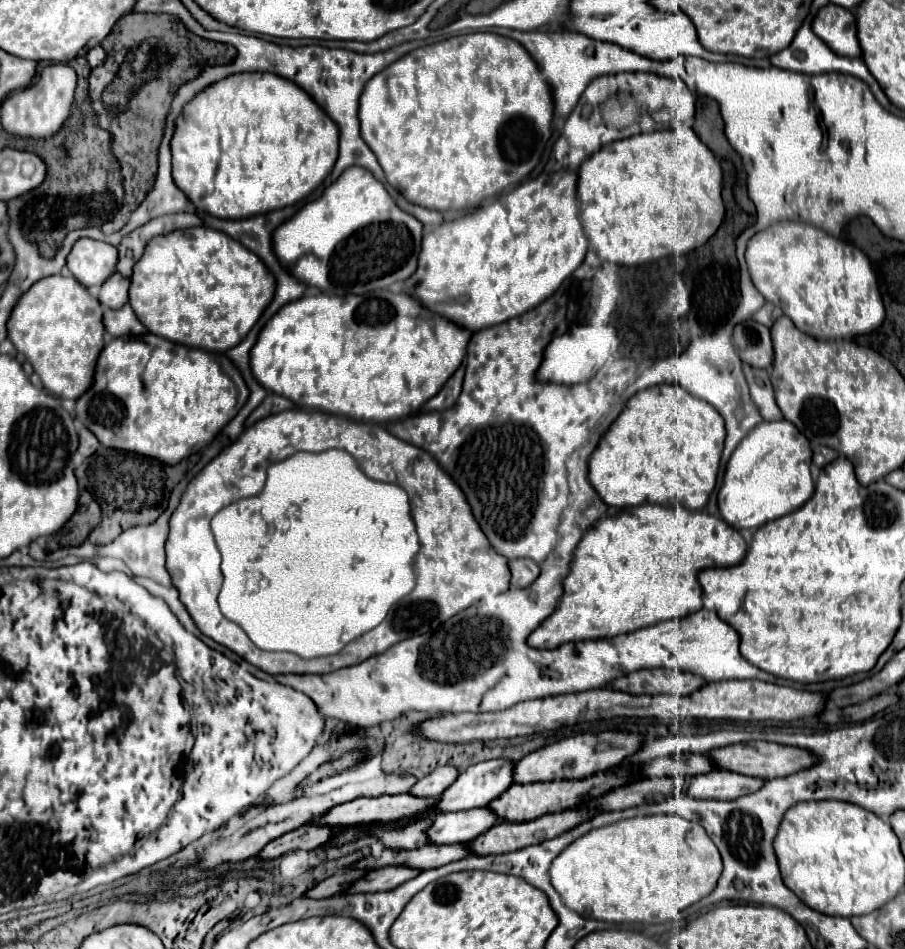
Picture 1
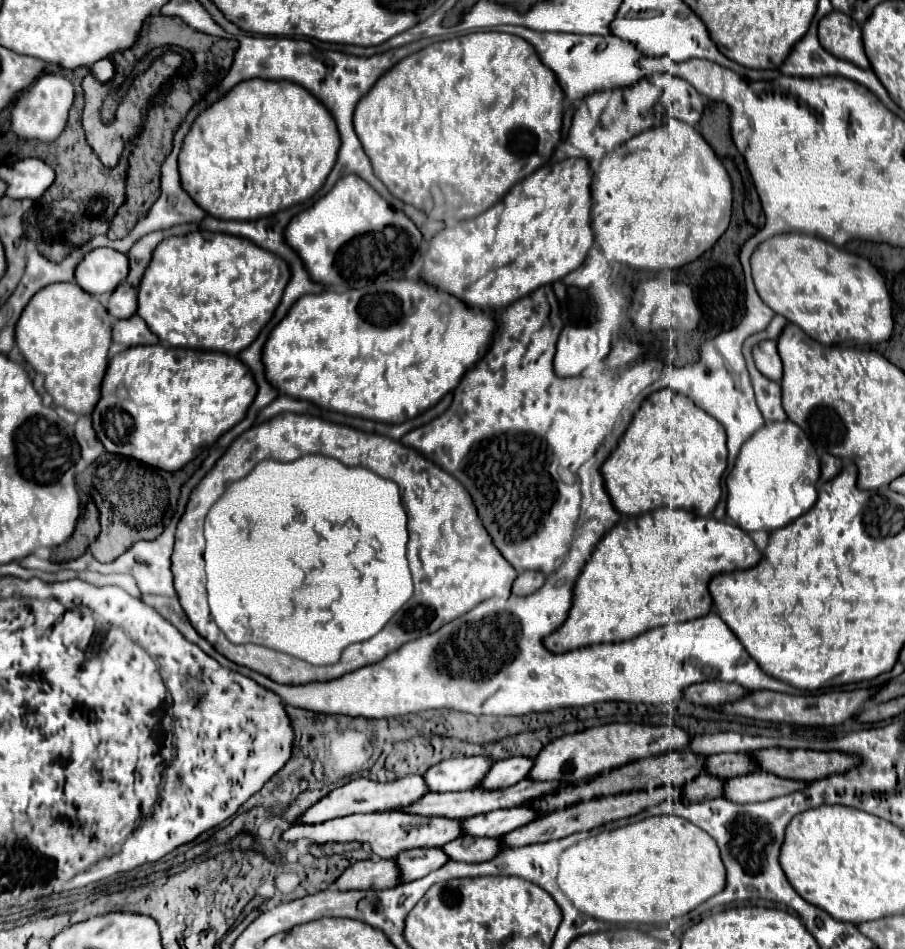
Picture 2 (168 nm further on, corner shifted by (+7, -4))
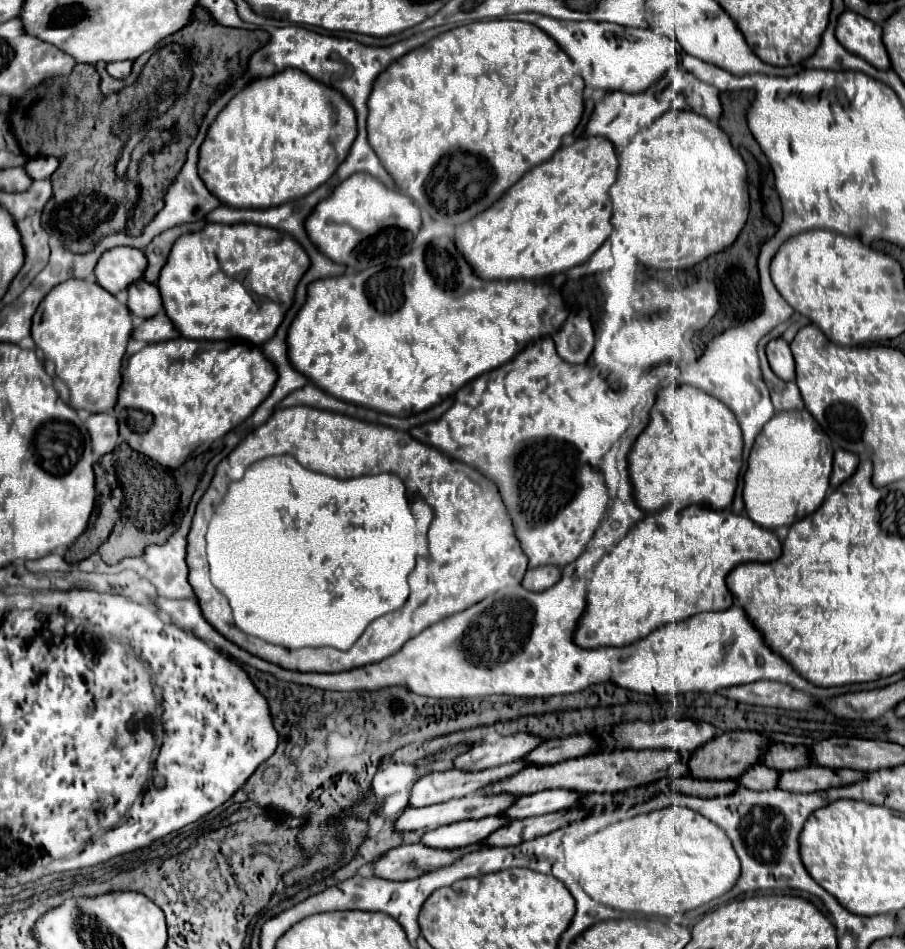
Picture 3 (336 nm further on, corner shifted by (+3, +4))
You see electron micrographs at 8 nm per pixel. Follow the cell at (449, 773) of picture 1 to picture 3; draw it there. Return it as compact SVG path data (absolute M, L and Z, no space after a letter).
M514 734L514 736L504 736L498 742L482 742L478 746L472 746L468 752L458 754L454 758L454 768L466 772L490 770L520 760L538 744L540 744L538 738L534 738L532 734Z

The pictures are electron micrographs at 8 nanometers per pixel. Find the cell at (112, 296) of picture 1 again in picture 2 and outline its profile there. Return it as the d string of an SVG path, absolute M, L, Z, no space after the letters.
M122 282L110 296L108 312L114 318L130 318L138 310L138 290L132 288L128 282Z

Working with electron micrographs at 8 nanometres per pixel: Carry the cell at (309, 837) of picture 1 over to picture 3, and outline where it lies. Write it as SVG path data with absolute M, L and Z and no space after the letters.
M476 792L466 798L454 798L442 804L432 804L424 808L406 808L394 822L394 830L418 832L418 830L432 830L436 826L448 826L462 820L480 820L498 814L498 810L502 810L502 806L510 806L510 802L514 802L514 798L506 794L484 796Z

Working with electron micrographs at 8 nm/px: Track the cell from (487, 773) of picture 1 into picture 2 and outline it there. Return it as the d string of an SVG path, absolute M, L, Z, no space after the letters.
M526 756L498 760L498 762L494 762L494 766L490 768L490 772L486 774L486 778L482 780L480 786L488 788L488 790L512 786L514 782L520 782L522 778L526 778L528 770L532 766L534 766L534 758L526 758Z

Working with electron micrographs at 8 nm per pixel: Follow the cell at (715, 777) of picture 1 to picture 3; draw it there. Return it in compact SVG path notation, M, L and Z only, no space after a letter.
M816 764L786 770L778 776L776 788L788 790L788 792L814 792L814 790L828 790L830 786L846 786L850 782L856 782L858 778L864 778L862 772L856 770L832 770L822 768Z

